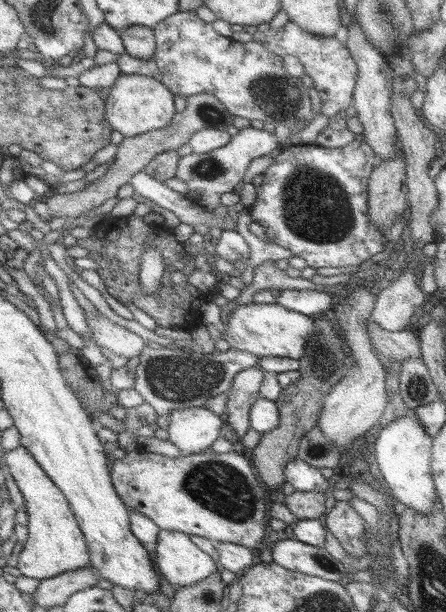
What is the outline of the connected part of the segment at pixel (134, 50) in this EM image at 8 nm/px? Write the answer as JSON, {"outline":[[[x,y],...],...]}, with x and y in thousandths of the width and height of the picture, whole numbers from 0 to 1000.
{"outline":[[[289,42],[269,51],[278,88],[316,98],[341,98],[350,83],[350,65],[341,46]]]}

